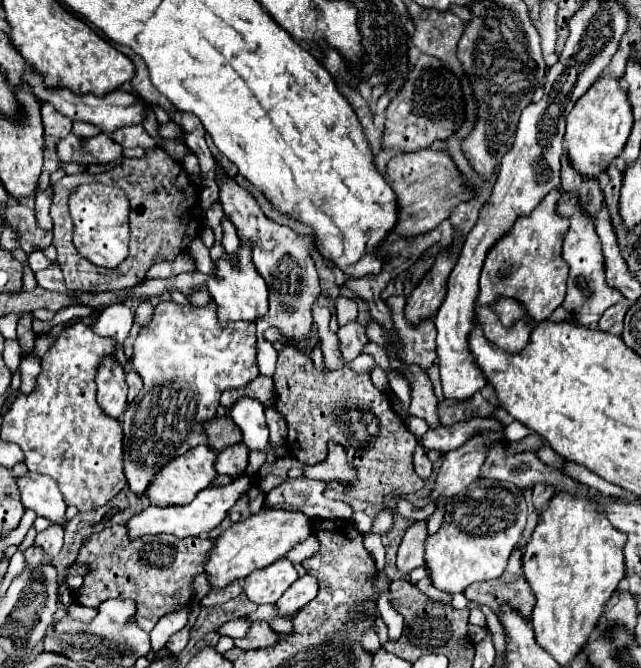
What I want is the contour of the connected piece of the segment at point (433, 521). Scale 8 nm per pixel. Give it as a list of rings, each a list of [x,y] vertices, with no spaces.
[[[440,500],[437,504],[435,512],[427,519],[427,531],[429,535],[438,531],[443,522],[444,513],[445,503]]]

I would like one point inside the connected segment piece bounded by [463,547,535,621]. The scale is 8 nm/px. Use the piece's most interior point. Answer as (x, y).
(511, 588)

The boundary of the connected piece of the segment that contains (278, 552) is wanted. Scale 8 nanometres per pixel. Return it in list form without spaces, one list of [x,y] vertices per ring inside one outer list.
[[[261,509],[259,513],[233,523],[225,529],[211,553],[207,553],[205,575],[211,589],[225,589],[237,579],[245,579],[249,573],[271,565],[273,561],[287,555],[287,551],[305,541],[311,535],[311,519],[299,511],[283,511],[283,509]]]

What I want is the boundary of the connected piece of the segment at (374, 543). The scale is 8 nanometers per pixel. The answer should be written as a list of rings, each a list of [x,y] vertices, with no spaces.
[[[375,533],[367,535],[367,537],[365,537],[365,547],[367,547],[367,551],[375,557],[377,569],[383,571],[383,567],[385,567],[385,549],[383,549],[383,545],[381,545],[381,537],[375,535]]]

